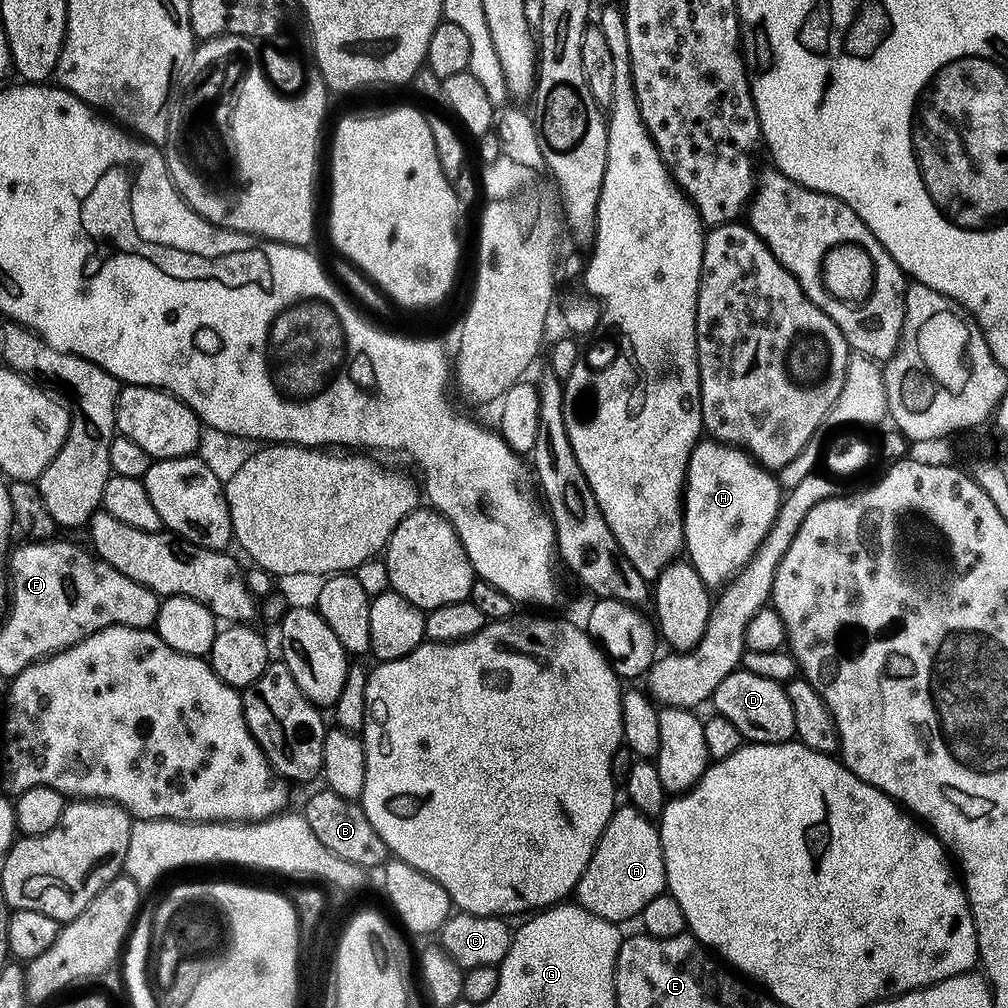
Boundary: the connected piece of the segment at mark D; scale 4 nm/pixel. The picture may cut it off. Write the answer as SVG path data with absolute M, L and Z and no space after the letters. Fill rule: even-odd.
M737 670L722 678L711 700L716 708L715 715L734 722L745 741L753 744L786 744L796 736L794 709L781 681L762 678L762 674Z

